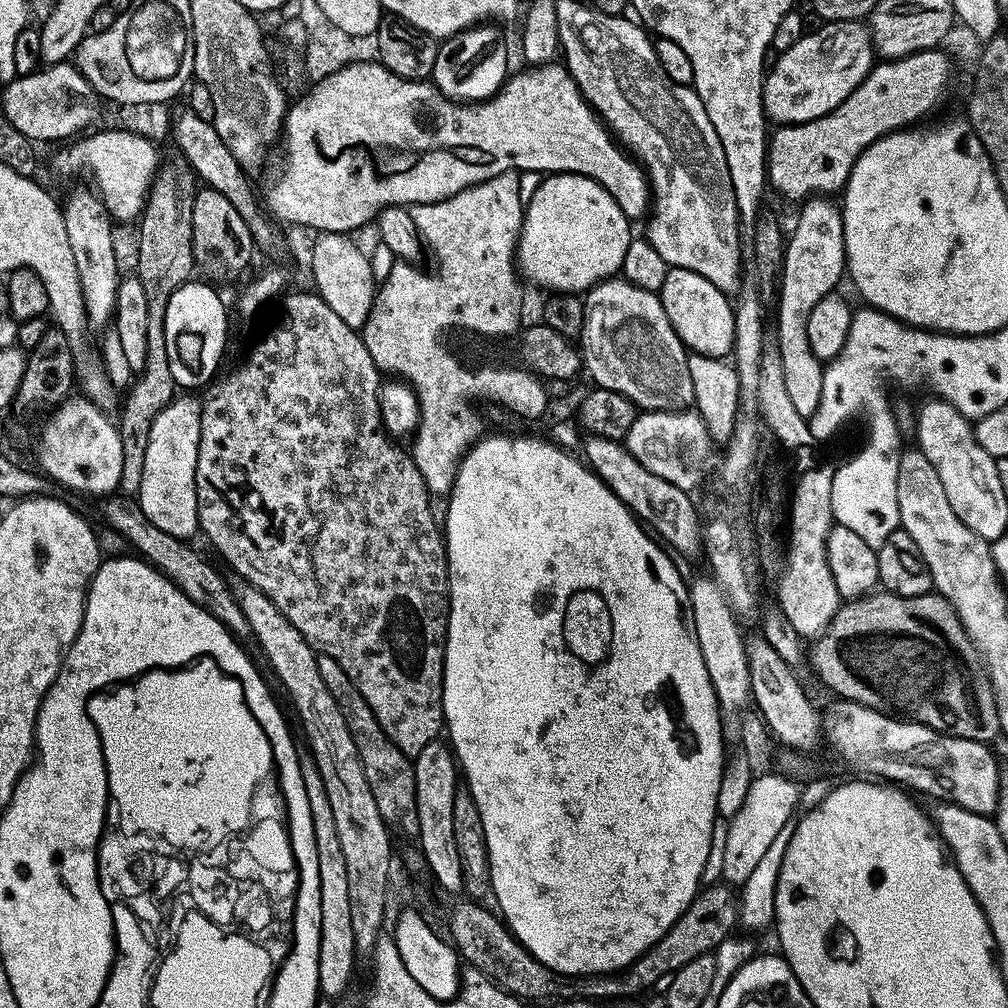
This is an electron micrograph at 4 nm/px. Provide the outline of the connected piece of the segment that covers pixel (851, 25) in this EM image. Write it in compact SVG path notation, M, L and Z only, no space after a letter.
M863 19L850 21L834 21L832 23L821 23L817 32L812 30L805 31L804 36L798 42L794 42L794 46L790 46L790 50L779 53L775 57L776 65L767 69L764 77L764 114L765 117L773 125L783 126L785 124L801 124L802 122L810 122L814 118L822 118L826 114L830 114L830 110L834 110L842 103L848 95L850 95L859 84L868 76L868 71L874 67L874 41L872 38L872 30L868 27Z

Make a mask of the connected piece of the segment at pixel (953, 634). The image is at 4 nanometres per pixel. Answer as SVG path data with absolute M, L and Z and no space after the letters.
M876 590L867 596L860 597L859 600L841 603L834 618L828 623L828 627L820 633L819 637L813 639L810 644L810 668L820 675L820 680L830 691L842 700L853 700L859 704L864 704L867 708L877 708L880 712L895 714L900 718L916 720L919 724L930 726L936 732L946 732L949 736L961 736L967 740L982 740L992 742L995 736L1001 735L1000 715L996 709L996 699L992 682L987 675L982 674L982 660L976 651L976 645L968 636L968 632L962 626L960 616L950 606L950 602L945 596L933 590L921 596L895 596L893 592L887 590Z

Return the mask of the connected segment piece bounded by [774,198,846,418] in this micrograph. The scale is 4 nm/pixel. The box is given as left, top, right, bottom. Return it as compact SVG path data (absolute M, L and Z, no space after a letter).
M809 198L799 207L800 217L796 220L796 229L784 245L784 268L780 273L778 299L780 305L776 308L777 330L774 343L782 358L782 375L786 382L786 390L790 402L798 414L806 418L812 417L822 401L822 378L825 365L817 359L814 350L810 350L810 338L806 338L806 322L810 322L810 310L822 302L822 298L833 295L837 284L846 272L846 253L844 250L844 214L839 203L832 198Z

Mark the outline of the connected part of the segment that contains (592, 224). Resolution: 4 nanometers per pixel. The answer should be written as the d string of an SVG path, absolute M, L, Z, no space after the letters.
M557 172L543 177L536 188L532 200L527 201L524 209L524 225L520 227L518 245L518 272L525 281L549 288L548 292L584 294L600 281L615 277L620 272L622 258L626 258L628 243L634 239L628 233L630 221L614 202L614 198L598 182L585 176Z

